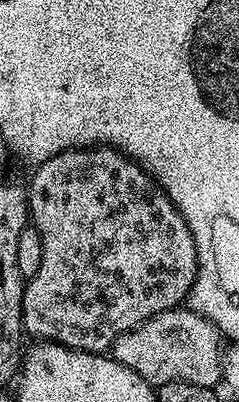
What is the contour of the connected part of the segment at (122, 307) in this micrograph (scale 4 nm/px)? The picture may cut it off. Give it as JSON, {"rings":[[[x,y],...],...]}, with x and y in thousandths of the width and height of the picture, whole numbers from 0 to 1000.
{"rings":[[[377,366],[364,371],[285,371],[134,423],[138,450],[188,460],[188,570],[180,567],[180,627],[172,662],[146,687],[117,701],[105,724],[105,774],[96,818],[138,843],[188,853],[276,858],[285,868],[326,868],[351,878],[439,878],[469,871],[481,843],[531,823],[573,818],[615,794],[665,784],[703,769],[745,766],[787,741],[799,714],[824,692],[824,617],[816,595],[782,565],[766,535],[715,505],[686,470],[556,398],[498,371],[452,366]]]}

